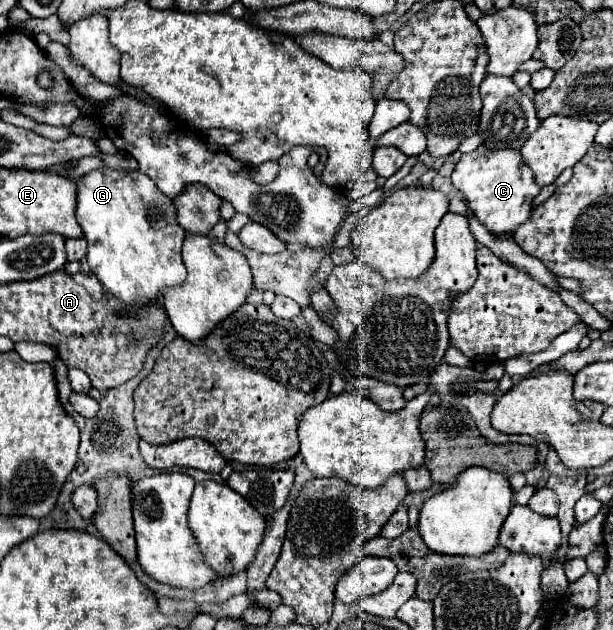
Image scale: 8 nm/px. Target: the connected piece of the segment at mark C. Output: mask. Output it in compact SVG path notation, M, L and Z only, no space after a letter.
M478 146L470 154L462 154L452 172L454 186L464 194L472 216L480 220L494 236L508 236L532 218L532 200L538 196L540 186L534 182L532 172L524 166L520 152L512 150L488 150Z

